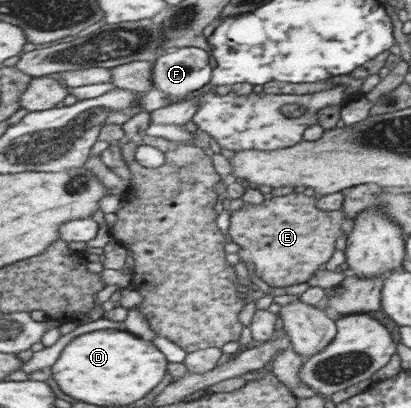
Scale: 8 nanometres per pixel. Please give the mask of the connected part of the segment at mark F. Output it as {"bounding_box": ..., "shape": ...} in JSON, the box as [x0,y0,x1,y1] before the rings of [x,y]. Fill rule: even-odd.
{"bounding_box":[150,48,210,103],"shape":[[[177,48],[162,52],[152,65],[150,82],[154,89],[166,94],[168,103],[177,103],[210,80],[208,54],[196,48]]]}

